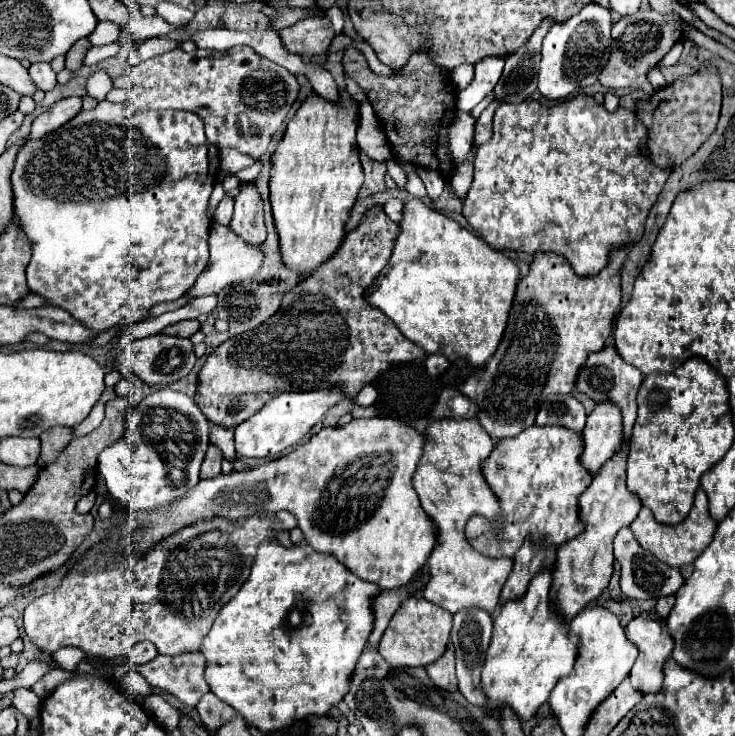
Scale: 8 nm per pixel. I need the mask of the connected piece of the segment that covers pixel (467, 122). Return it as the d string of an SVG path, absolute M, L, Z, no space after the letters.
M459 112L459 116L455 118L455 124L451 124L449 128L451 132L449 146L451 146L451 154L455 156L455 164L461 164L461 160L469 152L473 144L473 130L475 130L475 118L467 112Z

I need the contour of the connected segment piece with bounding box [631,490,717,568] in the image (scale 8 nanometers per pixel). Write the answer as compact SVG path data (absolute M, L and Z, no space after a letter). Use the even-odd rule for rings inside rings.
M697 490L695 494L695 502L693 502L693 508L689 512L689 516L677 524L677 526L665 526L661 522L657 522L651 514L649 508L641 508L641 512L637 514L637 518L633 520L631 524L631 530L635 534L635 538L639 540L639 544L649 550L653 556L657 556L659 560L663 560L665 564L669 566L685 566L685 564L691 564L705 548L707 544L711 544L713 540L713 534L717 530L717 522L715 518L711 518L709 514L709 500L707 500L707 494L703 490Z

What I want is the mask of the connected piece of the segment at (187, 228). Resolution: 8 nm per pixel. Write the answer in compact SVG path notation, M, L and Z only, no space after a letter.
M99 102L89 112L79 112L67 124L49 132L39 140L27 138L25 144L19 148L15 166L11 172L11 188L13 188L13 210L15 222L23 228L25 236L31 242L31 262L27 266L27 286L33 294L39 294L51 306L59 306L67 310L77 322L83 322L93 332L105 332L109 328L129 328L141 320L151 316L151 308L155 304L177 300L183 296L203 272L209 260L209 226L211 220L207 218L209 196L213 192L215 178L219 174L219 150L213 144L207 144L203 132L203 120L193 112L179 112L179 110L137 110L131 104L113 104L113 102Z

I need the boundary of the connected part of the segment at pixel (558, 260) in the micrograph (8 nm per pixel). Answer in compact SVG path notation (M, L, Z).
M629 246L611 252L611 264L599 276L579 276L565 256L535 252L531 270L519 280L505 334L485 370L469 376L461 392L479 406L479 424L493 440L517 436L535 424L539 404L549 394L569 394L577 372L591 352L605 346L613 330L613 318L621 304L621 266Z

